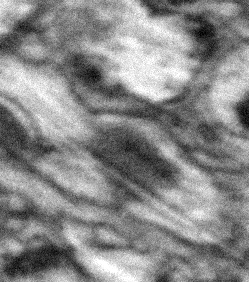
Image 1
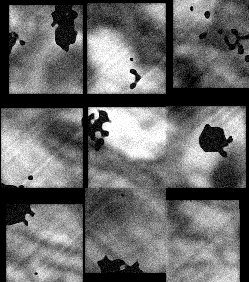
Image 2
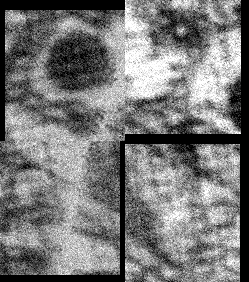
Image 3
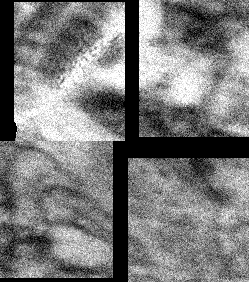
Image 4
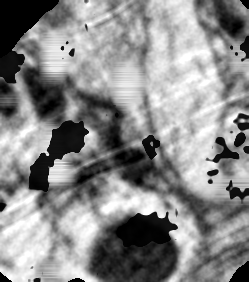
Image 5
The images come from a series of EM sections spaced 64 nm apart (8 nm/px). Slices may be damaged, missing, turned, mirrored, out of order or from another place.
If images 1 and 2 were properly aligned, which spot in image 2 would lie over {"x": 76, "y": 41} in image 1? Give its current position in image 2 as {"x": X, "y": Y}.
{"x": 63, "y": 85}

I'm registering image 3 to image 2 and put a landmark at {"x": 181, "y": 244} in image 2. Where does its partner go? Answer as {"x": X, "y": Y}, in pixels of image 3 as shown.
{"x": 202, "y": 184}

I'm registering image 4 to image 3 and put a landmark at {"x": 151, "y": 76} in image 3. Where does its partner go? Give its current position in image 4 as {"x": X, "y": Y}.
{"x": 184, "y": 84}

